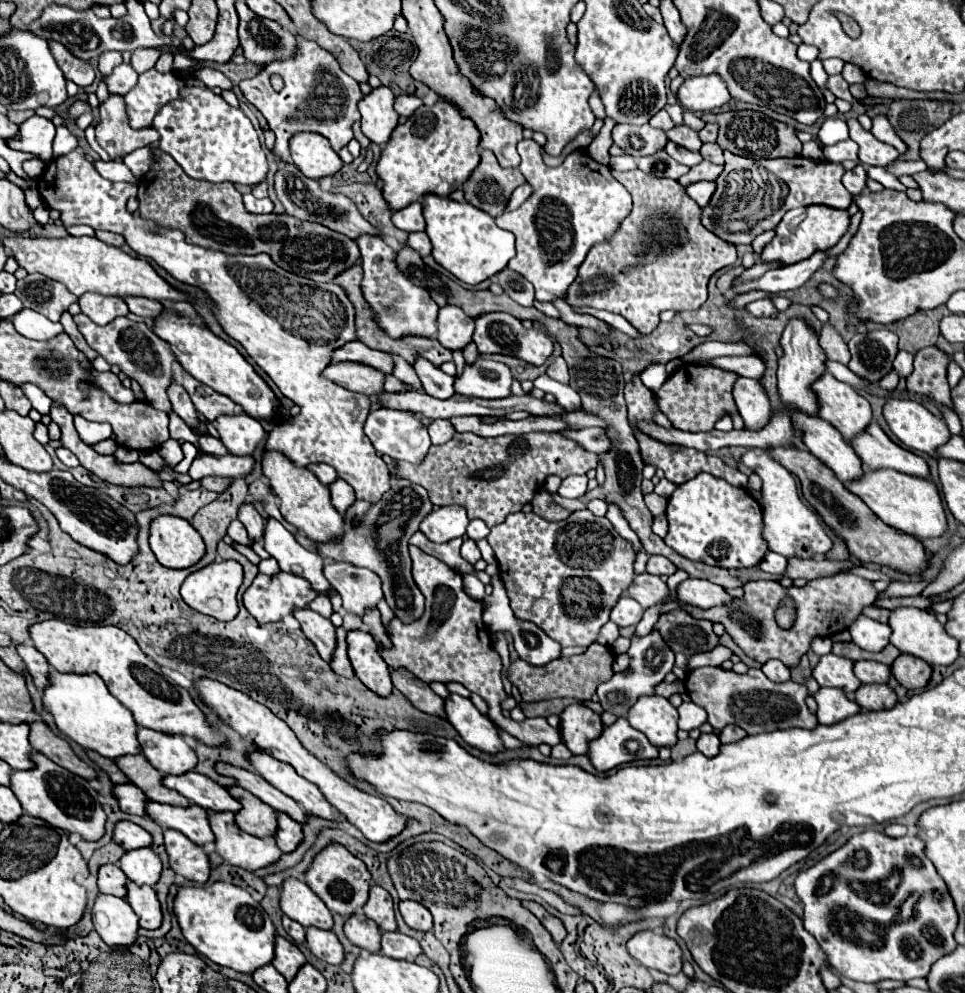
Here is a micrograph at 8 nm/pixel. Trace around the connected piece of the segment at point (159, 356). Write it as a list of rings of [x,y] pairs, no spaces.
[[[76,315],[74,317],[80,333],[84,335],[84,339],[88,341],[88,345],[98,353],[102,355],[110,365],[118,365],[122,373],[126,373],[128,379],[136,381],[148,403],[158,409],[158,411],[164,411],[164,413],[170,413],[172,407],[170,407],[170,399],[168,399],[168,387],[172,385],[174,381],[174,371],[172,371],[172,363],[176,361],[174,353],[170,351],[170,347],[166,345],[166,341],[162,341],[160,337],[154,335],[152,329],[148,329],[146,323],[134,323],[126,317],[116,317],[116,321],[100,327],[96,325],[94,321],[90,321],[86,315]]]

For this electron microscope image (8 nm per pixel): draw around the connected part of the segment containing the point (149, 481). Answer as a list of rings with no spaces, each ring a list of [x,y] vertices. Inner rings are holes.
[[[58,405],[52,407],[50,417],[62,429],[62,439],[60,439],[62,445],[78,457],[80,465],[88,473],[118,487],[162,487],[162,479],[142,463],[122,465],[112,455],[110,457],[98,455],[92,447],[84,445],[74,429],[73,416],[64,413],[64,409],[60,409]]]

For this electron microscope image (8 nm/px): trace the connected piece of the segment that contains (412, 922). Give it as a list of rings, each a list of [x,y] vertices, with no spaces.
[[[400,901],[400,913],[408,927],[416,931],[430,931],[432,929],[432,915],[428,909],[416,901]]]

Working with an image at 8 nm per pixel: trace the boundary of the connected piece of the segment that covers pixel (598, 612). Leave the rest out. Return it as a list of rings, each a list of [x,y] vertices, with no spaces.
[[[588,509],[576,511],[558,523],[546,521],[536,513],[514,513],[504,523],[490,529],[488,543],[498,559],[500,579],[506,587],[514,615],[538,625],[562,647],[590,645],[602,625],[608,623],[612,607],[634,579],[636,553],[632,551],[632,545],[616,533],[606,517],[596,517]]]

